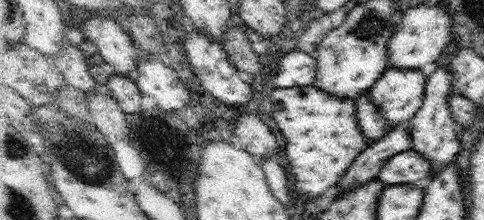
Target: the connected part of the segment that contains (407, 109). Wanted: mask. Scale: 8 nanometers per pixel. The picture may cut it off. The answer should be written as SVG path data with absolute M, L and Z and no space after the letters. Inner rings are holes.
M391 66L370 91L373 102L391 125L408 126L425 104L429 78L415 68Z

